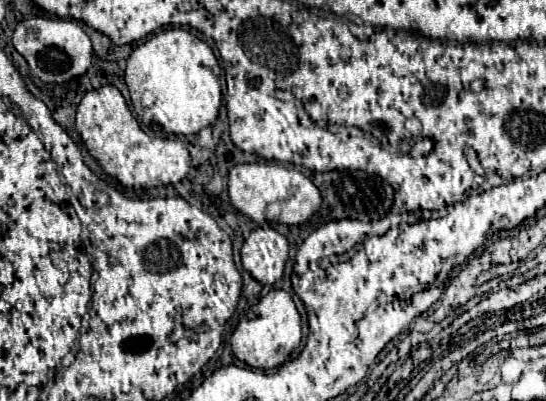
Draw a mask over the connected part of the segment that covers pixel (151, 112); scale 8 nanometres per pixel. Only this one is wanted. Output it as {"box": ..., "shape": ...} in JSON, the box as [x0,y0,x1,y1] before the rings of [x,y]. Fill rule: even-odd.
{"box":[125,29,223,135],"shape":[[[183,29],[159,31],[129,55],[125,83],[141,123],[175,135],[195,135],[215,123],[223,100],[221,86],[201,57],[215,55],[201,39]]]}

